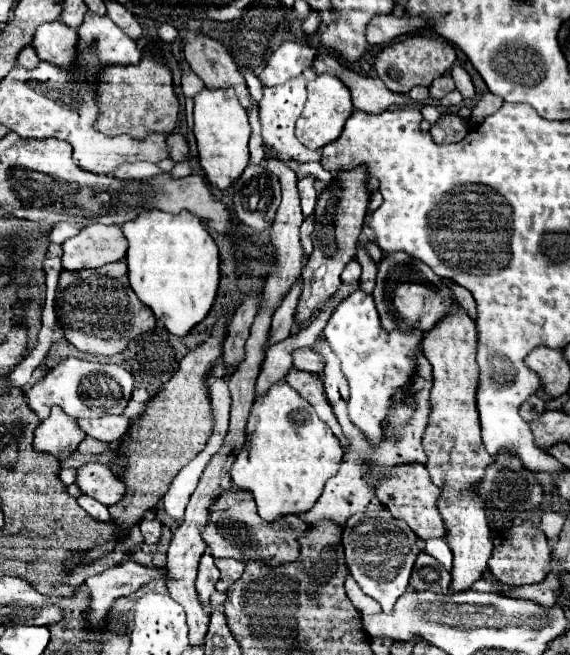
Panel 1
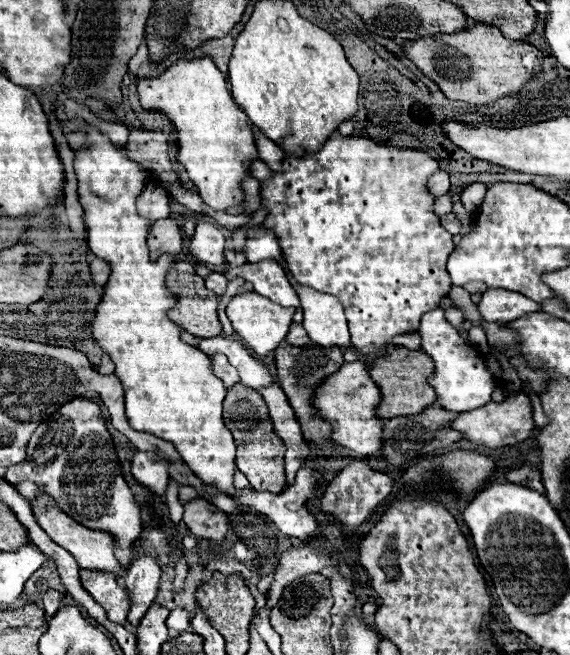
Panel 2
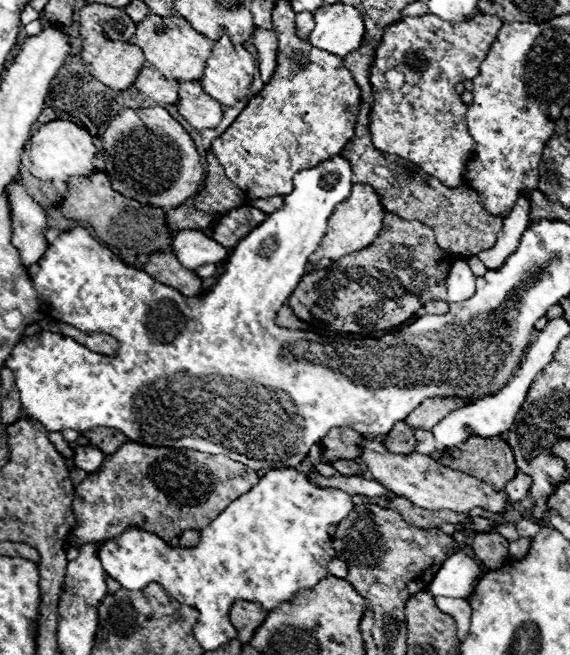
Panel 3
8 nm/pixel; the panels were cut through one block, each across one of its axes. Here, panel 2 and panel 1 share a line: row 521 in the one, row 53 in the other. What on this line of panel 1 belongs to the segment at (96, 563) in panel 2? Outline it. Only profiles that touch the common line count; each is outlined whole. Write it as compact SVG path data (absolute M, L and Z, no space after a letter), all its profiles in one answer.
M46 22L36 28L32 38L32 48L36 50L40 60L52 62L62 68L70 68L76 54L76 40L78 34L74 28L66 26L64 22Z

